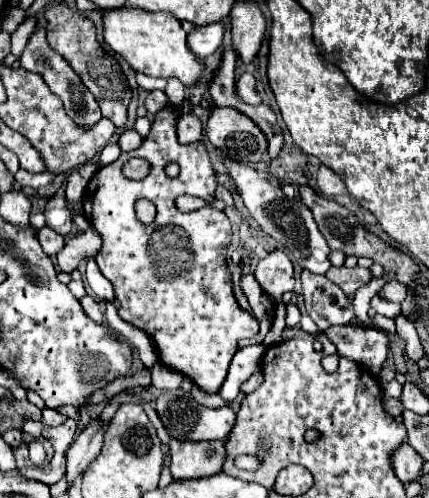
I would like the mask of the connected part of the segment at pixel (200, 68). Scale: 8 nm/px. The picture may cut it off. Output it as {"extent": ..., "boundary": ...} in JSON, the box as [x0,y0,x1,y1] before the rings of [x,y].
{"extent":[103,7,205,87],"boundary":[[[131,7],[111,9],[103,15],[105,23],[105,41],[107,45],[119,53],[135,71],[163,77],[163,79],[179,79],[185,87],[195,87],[205,71],[205,63],[189,49],[187,33],[181,27],[181,21],[171,13],[149,13]]]}

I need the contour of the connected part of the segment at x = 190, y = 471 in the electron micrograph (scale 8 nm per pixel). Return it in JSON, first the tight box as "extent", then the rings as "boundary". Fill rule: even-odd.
{"extent":[171,437,225,479],"boundary":[[[171,437],[173,479],[199,479],[221,473],[225,463],[223,441],[179,441]]]}

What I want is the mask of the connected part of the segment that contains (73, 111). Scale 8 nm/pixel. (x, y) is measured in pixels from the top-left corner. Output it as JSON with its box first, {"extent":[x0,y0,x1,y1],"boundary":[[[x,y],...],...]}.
{"extent":[21,29,103,127],"boundary":[[[35,29],[35,33],[31,35],[23,55],[21,55],[21,67],[33,71],[33,73],[39,73],[45,83],[49,85],[49,89],[63,101],[65,105],[65,111],[67,115],[79,125],[79,127],[93,127],[95,123],[99,123],[99,119],[103,117],[101,115],[101,109],[97,105],[97,99],[91,95],[91,91],[81,83],[79,75],[71,69],[71,65],[61,57],[57,55],[55,51],[51,51],[47,39],[45,39],[45,29]]]}

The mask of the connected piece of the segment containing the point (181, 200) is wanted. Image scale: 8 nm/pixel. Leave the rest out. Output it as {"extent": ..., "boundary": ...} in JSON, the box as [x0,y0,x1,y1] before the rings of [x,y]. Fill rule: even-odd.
{"extent":[175,194,204,213],"boundary":[[[186,194],[178,197],[175,204],[179,211],[187,213],[204,207],[204,200]]]}

